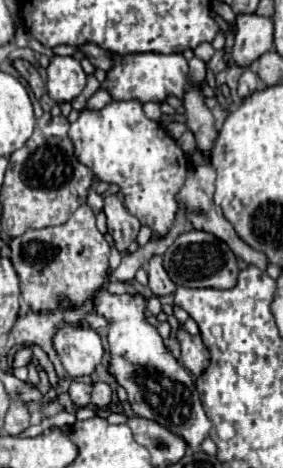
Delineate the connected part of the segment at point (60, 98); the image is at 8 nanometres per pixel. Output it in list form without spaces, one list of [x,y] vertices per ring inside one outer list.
[[[53,56],[47,66],[47,94],[55,102],[71,102],[85,88],[85,72],[71,56]]]

